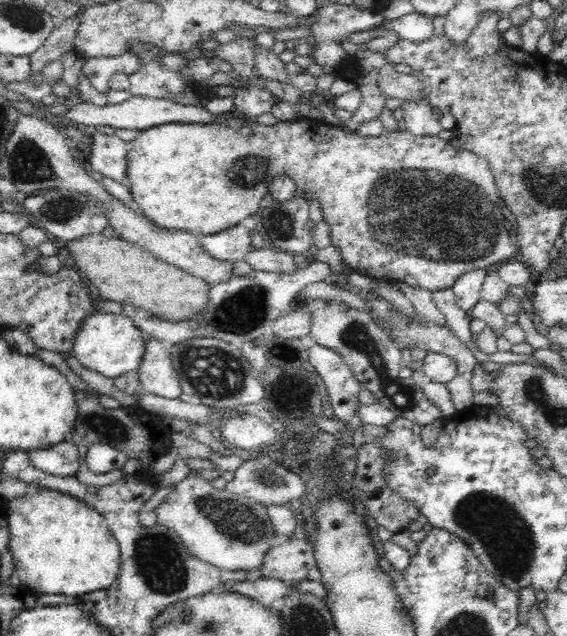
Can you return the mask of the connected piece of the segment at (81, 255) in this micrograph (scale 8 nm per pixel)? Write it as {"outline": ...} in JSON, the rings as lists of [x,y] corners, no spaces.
{"outline":[[[99,233],[85,234],[79,240],[67,241],[66,248],[89,286],[97,288],[93,292],[101,294],[105,300],[131,304],[170,322],[183,322],[183,319],[196,317],[207,306],[211,286],[200,278],[154,258],[153,254],[144,252],[141,246],[117,237],[107,238]]]}

